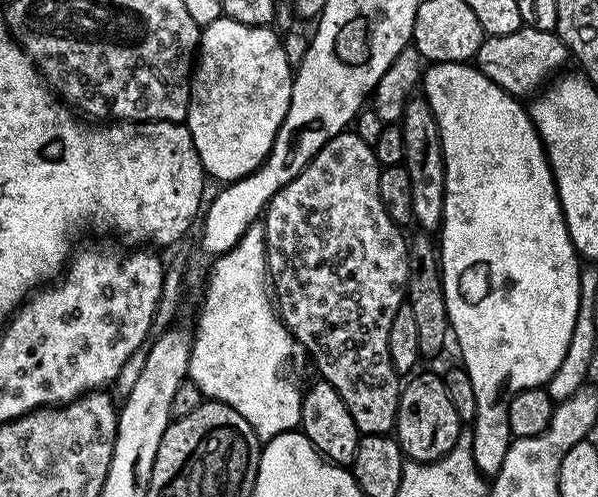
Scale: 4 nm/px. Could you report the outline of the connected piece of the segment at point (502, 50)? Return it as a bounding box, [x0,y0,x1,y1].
[476,25,566,100]

